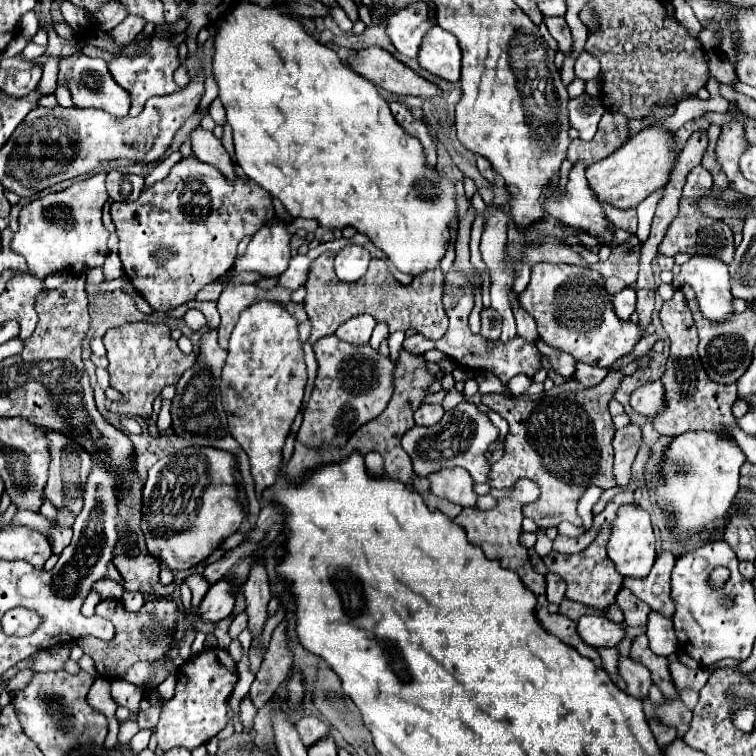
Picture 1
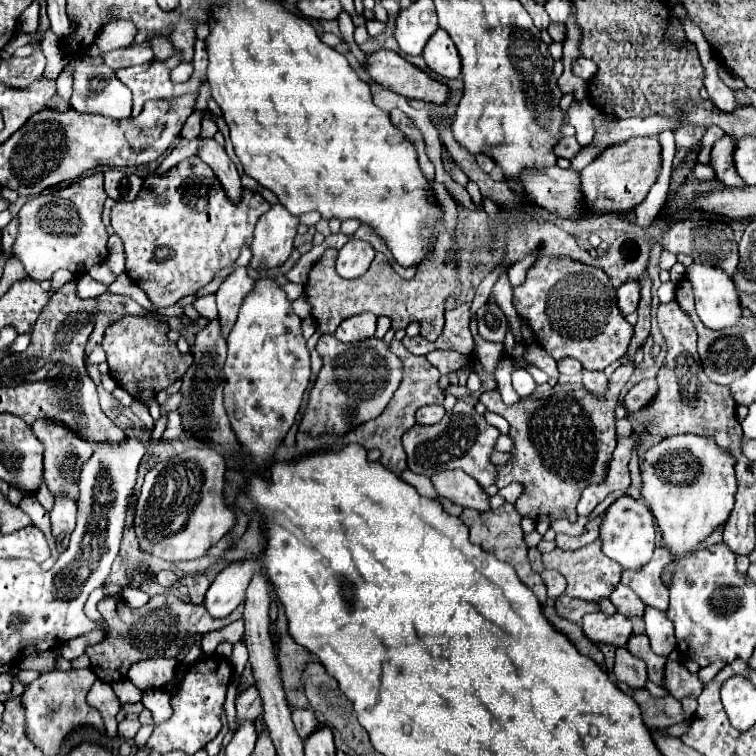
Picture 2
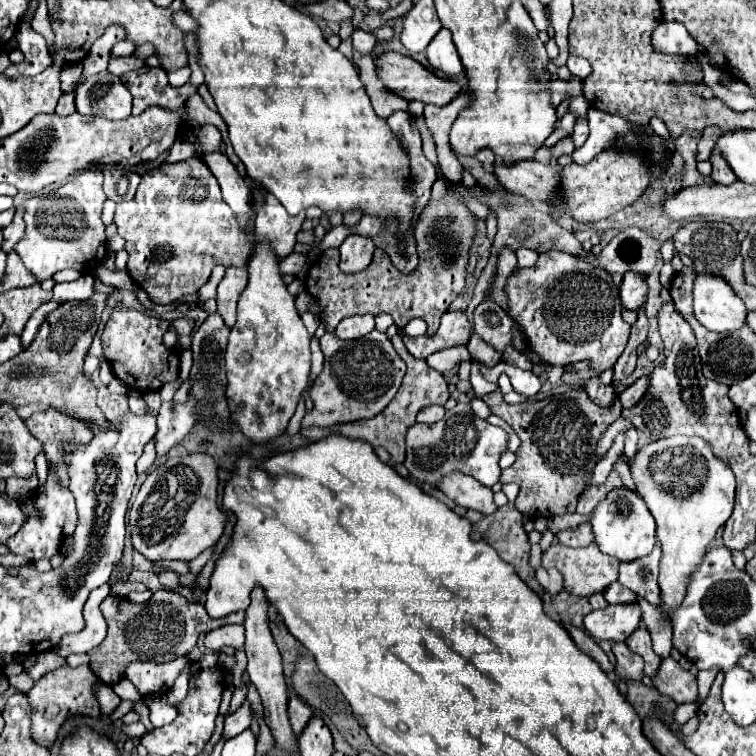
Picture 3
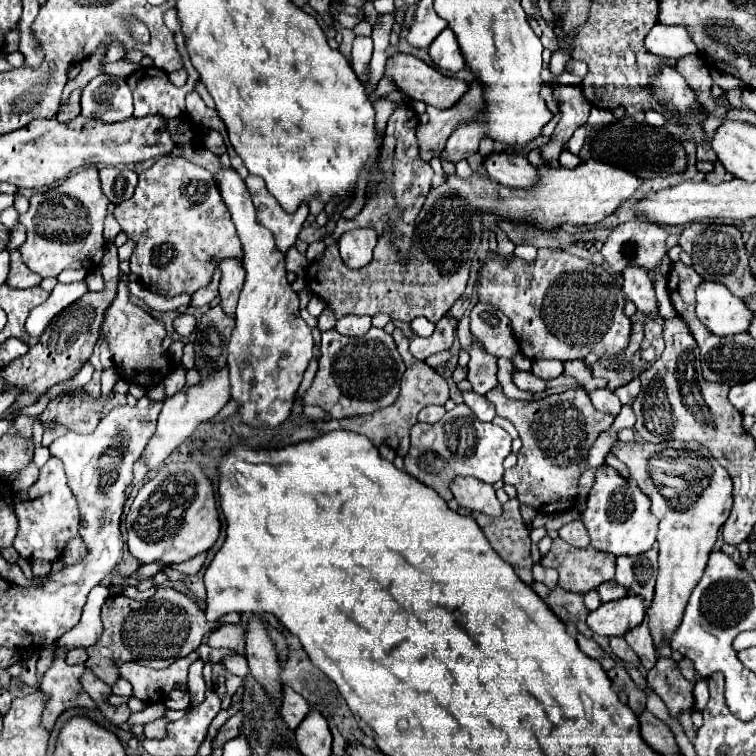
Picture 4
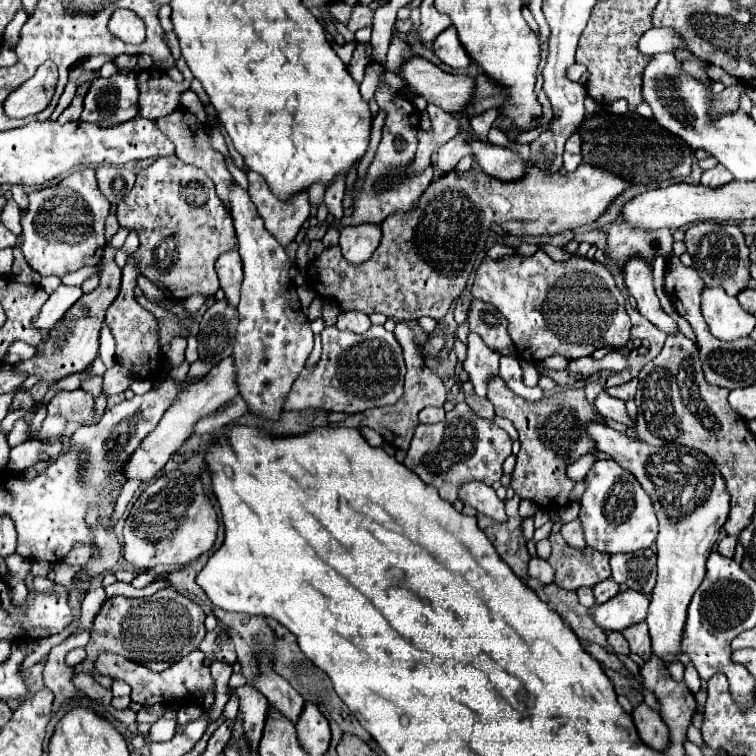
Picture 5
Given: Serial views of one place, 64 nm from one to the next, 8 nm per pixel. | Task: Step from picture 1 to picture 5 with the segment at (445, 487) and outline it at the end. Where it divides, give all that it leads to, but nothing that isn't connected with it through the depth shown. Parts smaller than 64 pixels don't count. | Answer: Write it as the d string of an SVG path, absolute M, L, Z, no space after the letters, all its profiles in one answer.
M470 480L470 482L462 484L458 488L458 498L462 500L464 506L472 506L478 512L482 512L494 520L504 520L504 516L506 516L504 502L496 496L494 488L484 482Z

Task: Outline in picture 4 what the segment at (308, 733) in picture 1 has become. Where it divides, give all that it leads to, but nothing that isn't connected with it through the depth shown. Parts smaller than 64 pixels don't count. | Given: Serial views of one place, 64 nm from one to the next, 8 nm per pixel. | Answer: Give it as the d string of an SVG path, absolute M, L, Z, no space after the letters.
M284 686L284 704L280 706L280 714L292 732L300 726L308 712L310 712L308 702L300 694L292 692L292 688Z

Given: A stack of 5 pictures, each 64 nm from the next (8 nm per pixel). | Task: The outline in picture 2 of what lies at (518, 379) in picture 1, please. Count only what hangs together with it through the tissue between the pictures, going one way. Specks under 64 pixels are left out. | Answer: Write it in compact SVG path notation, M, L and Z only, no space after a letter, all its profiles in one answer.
M518 370L518 372L512 374L512 386L514 386L514 390L520 398L528 398L534 392L536 382L526 370Z

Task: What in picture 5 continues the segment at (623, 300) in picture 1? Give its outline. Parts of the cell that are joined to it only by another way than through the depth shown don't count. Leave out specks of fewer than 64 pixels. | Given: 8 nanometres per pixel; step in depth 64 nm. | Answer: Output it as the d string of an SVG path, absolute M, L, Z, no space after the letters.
M640 258L628 260L628 264L624 266L624 282L626 282L628 294L634 296L638 304L638 312L644 318L648 318L656 328L660 328L666 334L678 332L676 322L660 308L658 296L652 286L652 266L648 262Z

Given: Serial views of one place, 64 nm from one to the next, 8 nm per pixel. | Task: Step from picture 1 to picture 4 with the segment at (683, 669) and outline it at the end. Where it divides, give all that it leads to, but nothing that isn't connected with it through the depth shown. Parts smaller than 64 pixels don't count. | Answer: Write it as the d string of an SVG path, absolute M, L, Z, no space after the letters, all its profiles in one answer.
M660 656L656 666L646 674L646 680L652 690L666 702L672 718L676 718L678 712L694 706L694 684L680 674L672 658Z

